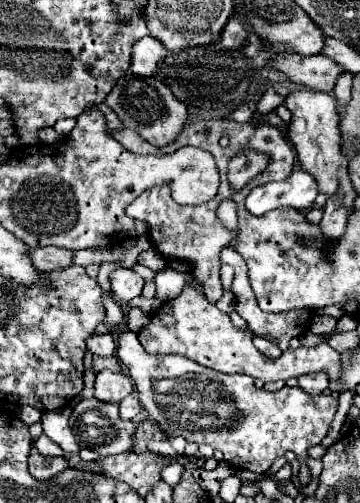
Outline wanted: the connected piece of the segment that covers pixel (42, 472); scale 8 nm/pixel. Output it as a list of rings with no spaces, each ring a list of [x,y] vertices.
[[[32,450],[30,452],[30,458],[28,458],[28,468],[30,468],[30,474],[34,478],[48,480],[48,478],[56,476],[58,472],[62,472],[64,468],[68,468],[68,464],[66,464],[66,458],[64,456],[50,458],[50,456],[42,456],[36,450]]]

